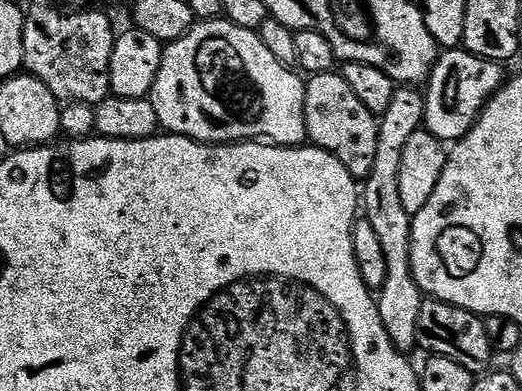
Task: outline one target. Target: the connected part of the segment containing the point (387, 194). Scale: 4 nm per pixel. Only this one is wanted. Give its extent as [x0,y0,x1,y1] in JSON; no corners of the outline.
[361,87,427,351]

